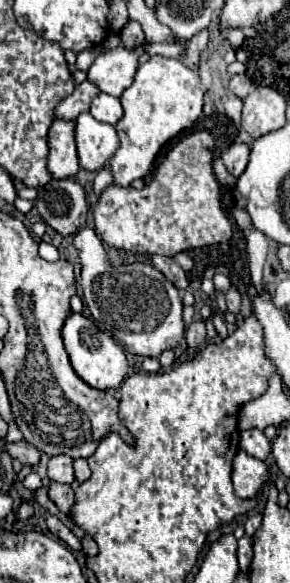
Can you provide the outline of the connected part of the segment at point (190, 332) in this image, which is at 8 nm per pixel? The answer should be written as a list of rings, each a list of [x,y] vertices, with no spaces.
[[[202,320],[192,322],[188,326],[188,330],[186,330],[186,342],[188,342],[190,350],[200,350],[206,344],[206,328],[204,328]]]

